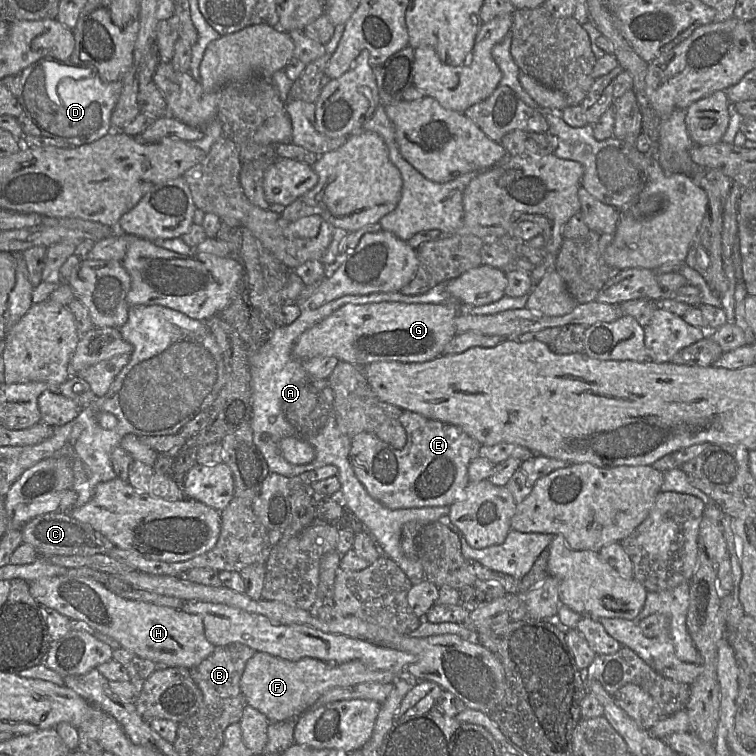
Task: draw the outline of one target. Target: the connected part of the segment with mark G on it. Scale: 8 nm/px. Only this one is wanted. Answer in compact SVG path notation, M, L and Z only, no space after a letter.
M457 302L346 304L303 332L293 346L292 355L300 361L314 357L336 357L339 361L357 366L379 361L430 361L442 355L445 346L457 334L454 319L459 312L465 313L467 309Z

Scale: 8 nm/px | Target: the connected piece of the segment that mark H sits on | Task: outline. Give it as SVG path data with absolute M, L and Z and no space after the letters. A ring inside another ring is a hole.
M76 576L42 577L29 583L29 592L39 605L52 608L70 620L86 622L94 630L118 641L121 647L153 661L159 668L185 667L191 670L215 650L205 636L202 616L124 599L95 580Z

